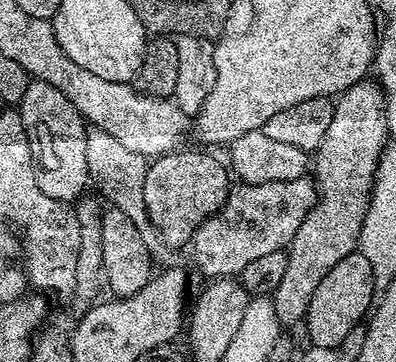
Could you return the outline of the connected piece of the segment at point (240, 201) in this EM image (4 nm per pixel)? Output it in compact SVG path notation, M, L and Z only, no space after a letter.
M308 176L270 184L233 185L223 208L199 226L190 243L199 270L212 280L239 276L246 264L291 246L302 220L317 201L316 183Z

